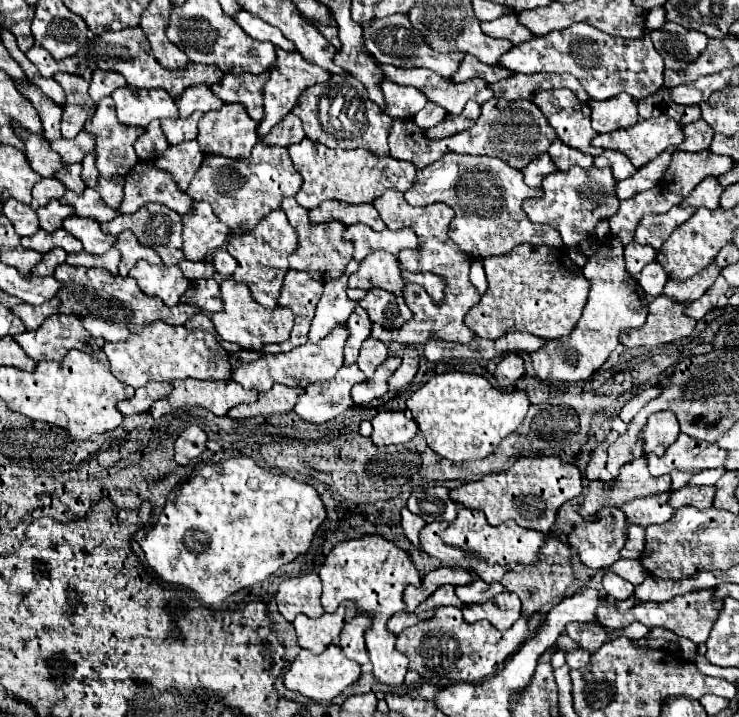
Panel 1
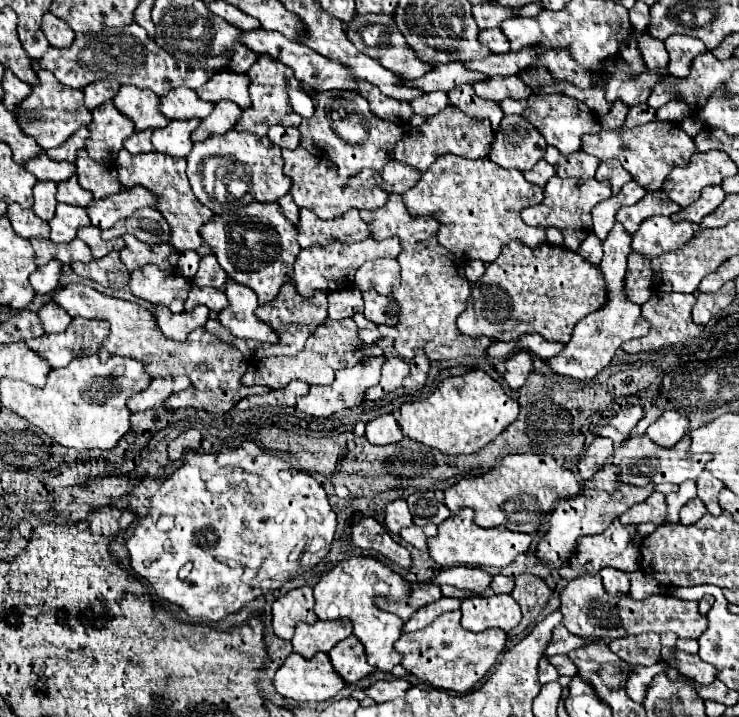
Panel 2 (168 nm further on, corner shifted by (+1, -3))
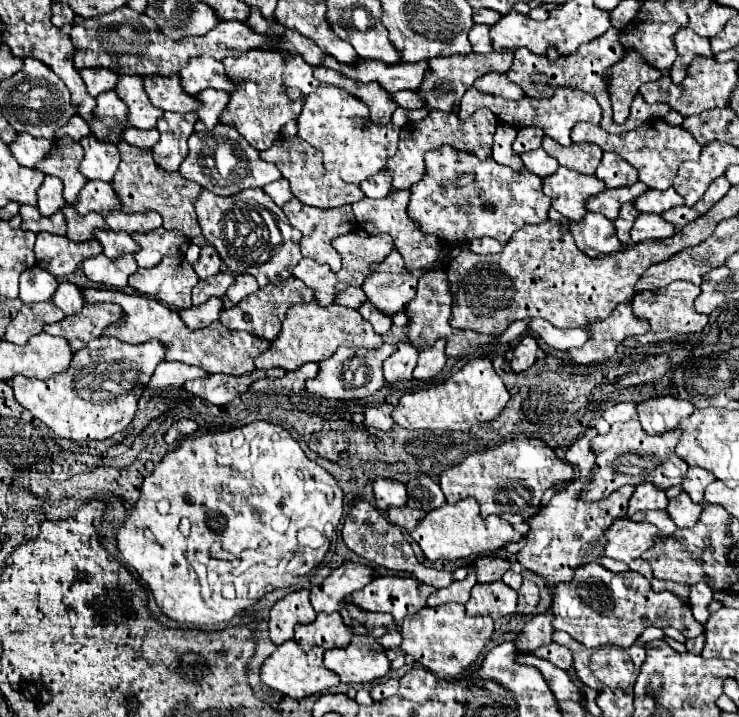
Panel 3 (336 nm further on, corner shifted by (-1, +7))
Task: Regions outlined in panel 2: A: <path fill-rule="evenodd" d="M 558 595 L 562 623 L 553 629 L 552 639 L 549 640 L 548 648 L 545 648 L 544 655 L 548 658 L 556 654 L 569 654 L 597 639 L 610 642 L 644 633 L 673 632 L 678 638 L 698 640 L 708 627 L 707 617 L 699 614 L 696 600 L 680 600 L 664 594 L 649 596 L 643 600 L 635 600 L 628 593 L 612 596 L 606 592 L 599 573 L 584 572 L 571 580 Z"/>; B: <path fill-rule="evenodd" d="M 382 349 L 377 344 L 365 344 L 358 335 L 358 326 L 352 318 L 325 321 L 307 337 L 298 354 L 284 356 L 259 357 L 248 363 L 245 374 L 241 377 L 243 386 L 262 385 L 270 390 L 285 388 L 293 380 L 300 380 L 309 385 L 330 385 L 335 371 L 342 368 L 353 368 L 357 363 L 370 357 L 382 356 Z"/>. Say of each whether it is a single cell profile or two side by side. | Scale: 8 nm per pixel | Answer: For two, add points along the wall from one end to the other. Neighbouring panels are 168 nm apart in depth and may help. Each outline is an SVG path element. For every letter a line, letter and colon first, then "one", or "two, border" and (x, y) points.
A: two, border (561, 623), (570, 631), (584, 637), (589, 642)
B: one

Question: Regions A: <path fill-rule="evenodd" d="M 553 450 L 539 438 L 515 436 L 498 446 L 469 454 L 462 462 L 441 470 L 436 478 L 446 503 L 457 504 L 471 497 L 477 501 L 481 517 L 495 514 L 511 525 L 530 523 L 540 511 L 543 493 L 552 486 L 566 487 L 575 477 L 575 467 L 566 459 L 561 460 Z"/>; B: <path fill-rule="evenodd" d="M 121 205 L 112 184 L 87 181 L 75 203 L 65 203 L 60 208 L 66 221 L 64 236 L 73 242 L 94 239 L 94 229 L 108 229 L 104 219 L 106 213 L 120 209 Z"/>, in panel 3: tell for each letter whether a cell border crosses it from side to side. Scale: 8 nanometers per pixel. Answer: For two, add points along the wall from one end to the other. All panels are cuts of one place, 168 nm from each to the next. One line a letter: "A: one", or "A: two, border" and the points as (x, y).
A: one
B: two, border (72, 204), (82, 214), (97, 211), (104, 216)

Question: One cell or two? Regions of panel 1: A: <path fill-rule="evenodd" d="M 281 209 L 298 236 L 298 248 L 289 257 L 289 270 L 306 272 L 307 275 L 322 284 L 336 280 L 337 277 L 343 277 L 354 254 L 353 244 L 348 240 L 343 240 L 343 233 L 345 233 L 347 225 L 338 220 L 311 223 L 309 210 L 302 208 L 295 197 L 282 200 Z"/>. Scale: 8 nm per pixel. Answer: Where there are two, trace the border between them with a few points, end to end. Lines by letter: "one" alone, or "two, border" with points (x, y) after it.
A: one

